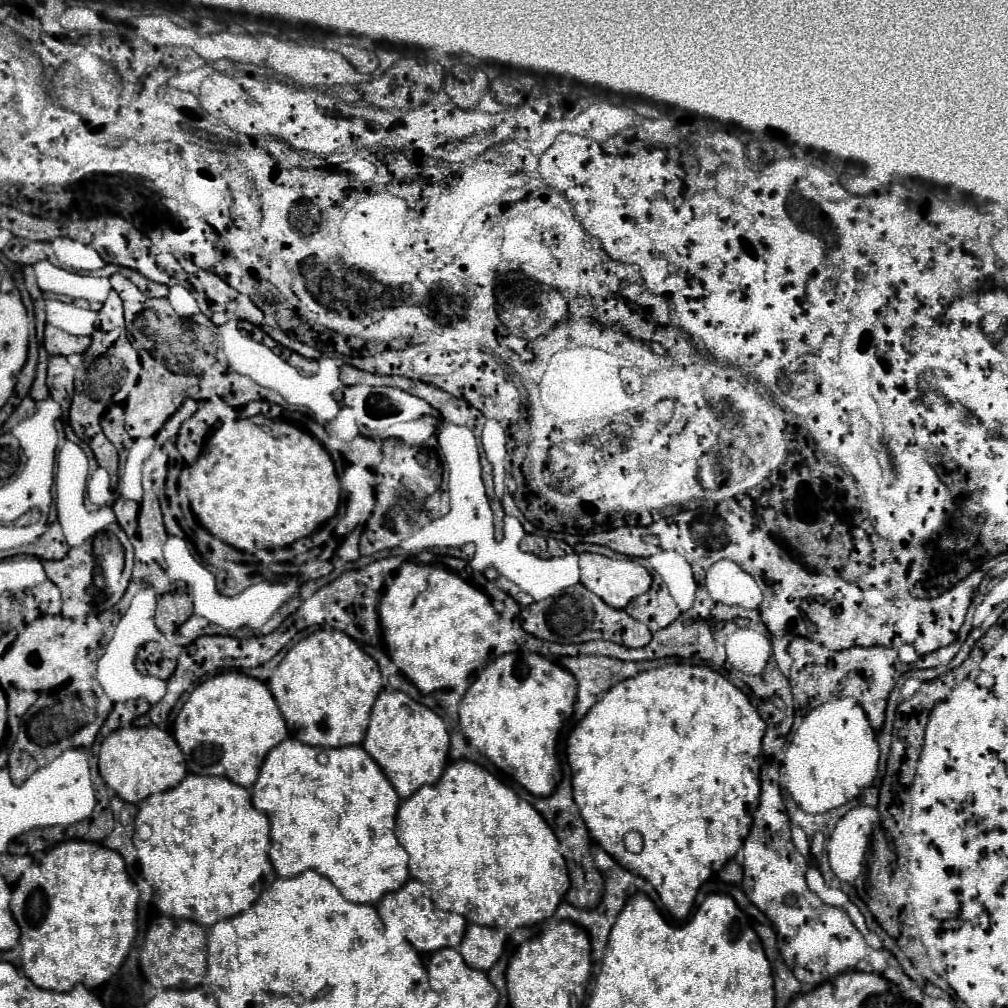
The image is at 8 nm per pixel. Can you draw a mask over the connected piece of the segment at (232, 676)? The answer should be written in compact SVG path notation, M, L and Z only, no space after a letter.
M220 673L202 681L188 697L174 721L174 739L186 757L186 769L196 775L226 777L242 787L250 787L258 775L266 753L286 735L284 717L268 689L268 685L242 673Z

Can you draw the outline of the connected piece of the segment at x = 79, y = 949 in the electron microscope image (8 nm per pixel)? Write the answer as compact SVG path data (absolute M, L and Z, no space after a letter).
M64 841L64 843L56 845L52 851L46 853L44 859L36 859L32 863L32 867L18 881L18 887L14 889L14 895L12 895L12 917L20 929L20 949L22 949L22 959L24 959L22 973L28 979L32 979L34 985L38 985L42 989L50 989L50 991L68 991L74 983L84 983L88 989L100 987L102 981L106 981L112 973L118 971L118 967L122 965L122 961L126 959L126 955L130 951L130 945L134 939L134 933L136 933L138 897L140 897L140 891L138 891L136 883L130 881L130 877L126 875L124 859L118 851L112 851L98 843L88 843L88 841Z

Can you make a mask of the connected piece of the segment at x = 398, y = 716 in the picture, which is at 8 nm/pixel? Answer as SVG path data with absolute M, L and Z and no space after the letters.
M383 690L372 705L370 727L362 747L378 761L402 799L422 785L434 785L448 763L450 735L440 715L412 700L406 693Z

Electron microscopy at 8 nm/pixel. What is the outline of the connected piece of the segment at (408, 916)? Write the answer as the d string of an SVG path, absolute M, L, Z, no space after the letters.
M408 879L406 885L402 885L402 889L396 889L394 893L386 893L386 897L378 901L376 909L380 919L386 925L394 927L394 921L396 921L398 929L404 931L408 943L414 945L418 951L430 953L442 947L456 947L462 941L462 935L466 931L466 919L458 917L456 913L446 913L438 909L430 899L430 889L426 889L422 881L414 881L414 879Z

